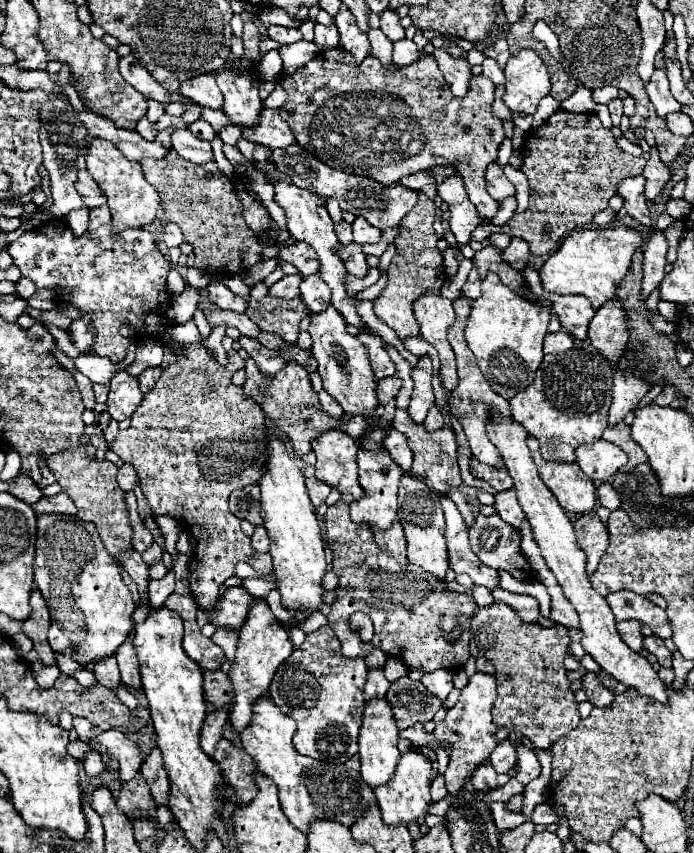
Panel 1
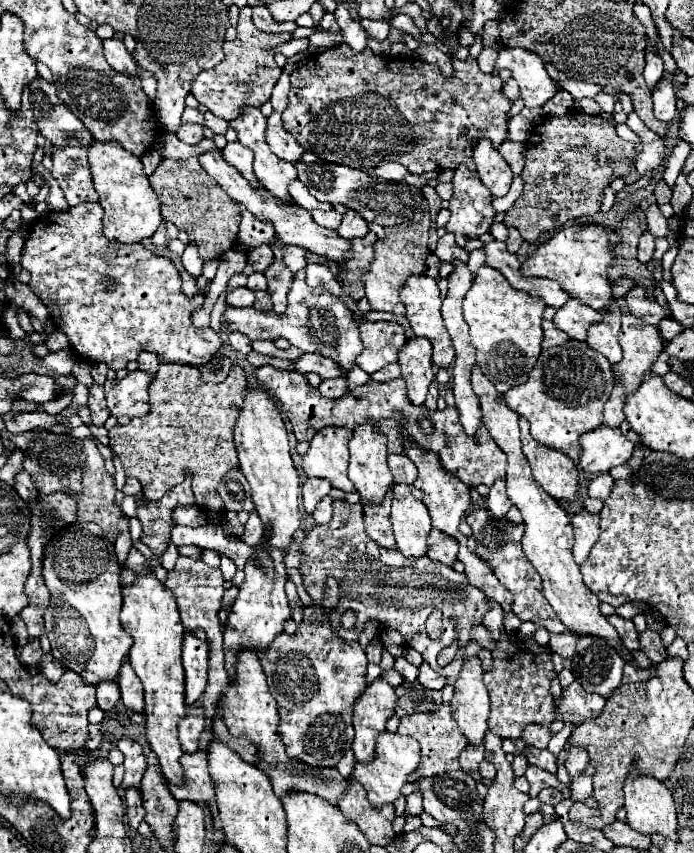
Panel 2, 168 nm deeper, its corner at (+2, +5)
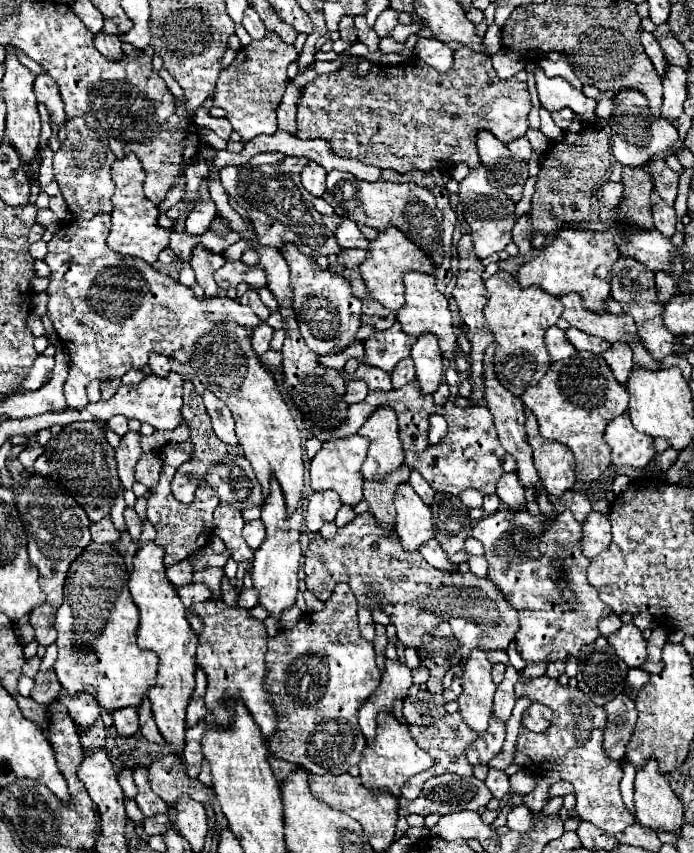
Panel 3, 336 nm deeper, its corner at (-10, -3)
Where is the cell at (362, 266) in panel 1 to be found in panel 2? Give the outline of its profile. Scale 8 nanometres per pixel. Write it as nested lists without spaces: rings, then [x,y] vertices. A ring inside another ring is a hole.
[[[218,150],[204,152],[202,156],[198,156],[198,160],[200,160],[200,164],[204,166],[204,170],[222,186],[222,190],[224,190],[234,202],[240,202],[242,206],[246,206],[246,210],[252,212],[258,220],[270,222],[270,224],[274,226],[276,238],[278,238],[280,242],[308,248],[308,250],[316,252],[318,256],[324,256],[324,258],[334,260],[334,262],[342,262],[342,260],[344,260],[344,254],[348,254],[350,240],[344,240],[344,238],[340,238],[334,230],[316,224],[316,222],[312,220],[312,216],[310,216],[308,210],[296,206],[294,202],[286,202],[286,200],[276,198],[276,196],[270,194],[262,184],[260,184],[260,186],[252,186],[234,166],[230,166],[230,164],[222,158],[222,154],[220,154]]]

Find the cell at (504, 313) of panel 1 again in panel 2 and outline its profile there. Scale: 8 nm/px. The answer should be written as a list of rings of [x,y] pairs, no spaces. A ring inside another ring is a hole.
[[[480,266],[472,288],[464,298],[464,318],[470,326],[470,338],[476,348],[476,360],[482,374],[494,382],[494,388],[504,394],[512,386],[524,384],[528,372],[540,356],[542,342],[542,298],[514,290],[508,280],[490,266]]]

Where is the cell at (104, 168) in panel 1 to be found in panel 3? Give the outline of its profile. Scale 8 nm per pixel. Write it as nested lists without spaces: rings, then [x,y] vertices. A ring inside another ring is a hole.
[[[134,154],[124,156],[122,160],[114,160],[112,164],[112,180],[116,184],[116,192],[112,196],[112,230],[108,236],[108,246],[124,256],[138,256],[144,262],[152,264],[158,254],[170,242],[170,228],[162,228],[158,224],[158,204],[144,198],[142,184],[144,184],[144,170]]]

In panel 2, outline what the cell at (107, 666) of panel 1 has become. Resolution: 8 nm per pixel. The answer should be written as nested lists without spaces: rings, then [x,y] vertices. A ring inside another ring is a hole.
[[[102,682],[96,686],[96,698],[98,698],[98,708],[108,712],[120,702],[120,690],[116,682]]]

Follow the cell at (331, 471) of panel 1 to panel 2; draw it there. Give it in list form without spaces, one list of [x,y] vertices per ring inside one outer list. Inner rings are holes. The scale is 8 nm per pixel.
[[[328,426],[320,430],[312,438],[308,452],[302,456],[304,474],[326,478],[334,488],[340,488],[344,492],[354,492],[354,486],[346,474],[350,438],[352,438],[352,430],[348,428]]]

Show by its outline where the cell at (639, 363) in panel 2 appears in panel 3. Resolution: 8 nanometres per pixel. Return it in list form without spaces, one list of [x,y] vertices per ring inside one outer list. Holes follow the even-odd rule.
[[[620,256],[618,262],[612,266],[612,298],[622,304],[624,312],[630,314],[636,322],[640,342],[646,346],[646,350],[652,354],[652,358],[660,364],[666,356],[674,354],[674,336],[662,322],[662,304],[656,298],[656,286],[654,286],[654,274],[646,266],[640,266],[634,258]]]

